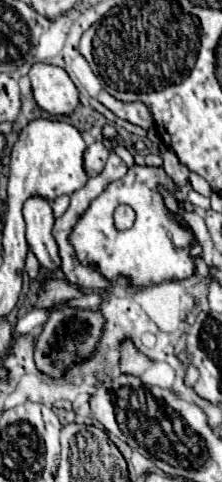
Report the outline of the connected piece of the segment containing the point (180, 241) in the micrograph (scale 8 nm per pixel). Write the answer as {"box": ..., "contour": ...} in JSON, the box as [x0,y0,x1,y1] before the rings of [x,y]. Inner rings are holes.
{"box":[69,165,195,277],"contour":[[[133,165],[125,173],[125,177],[109,183],[105,191],[91,201],[91,205],[85,209],[85,213],[77,219],[77,223],[71,229],[69,243],[75,249],[75,257],[83,265],[95,265],[97,271],[105,277],[105,259],[121,259],[123,255],[123,237],[133,235],[161,235],[171,241],[175,249],[191,247],[195,243],[193,229],[183,221],[179,213],[173,213],[163,203],[163,197],[159,193],[159,187],[167,189],[169,195],[173,195],[173,189],[179,189],[173,179],[163,171],[163,167],[147,167],[147,165]],[[119,205],[129,205],[135,211],[135,225],[127,231],[117,231],[113,225],[113,211]]]}

